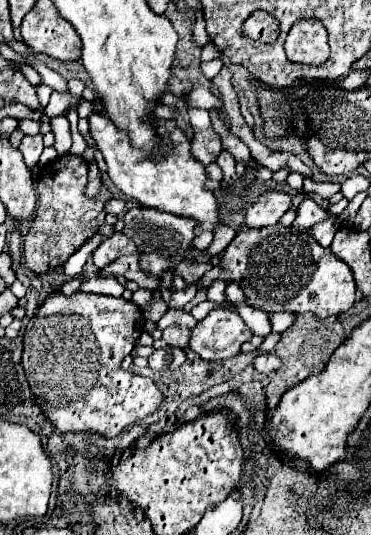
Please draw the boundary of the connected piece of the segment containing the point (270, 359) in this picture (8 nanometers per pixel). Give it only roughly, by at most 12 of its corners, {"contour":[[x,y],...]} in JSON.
{"contour":[[275,352],[259,354],[255,370],[269,374],[281,366]]}

